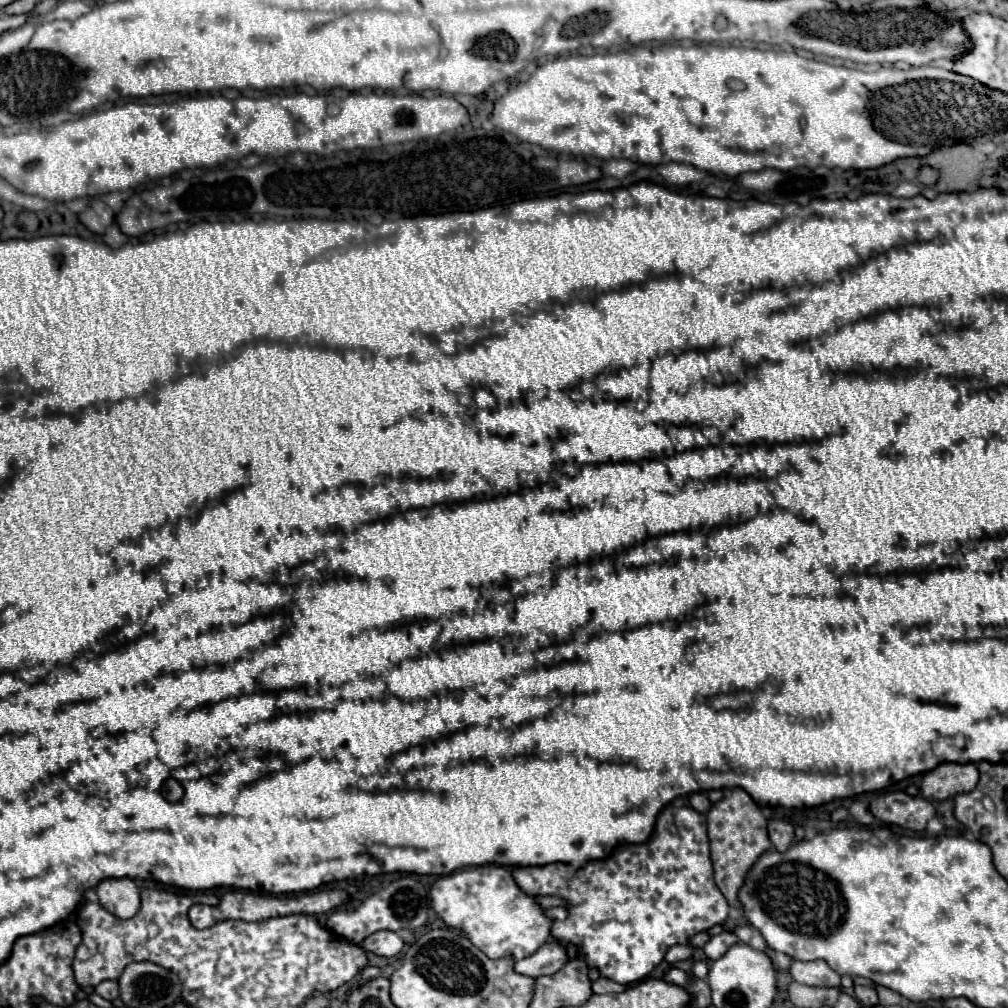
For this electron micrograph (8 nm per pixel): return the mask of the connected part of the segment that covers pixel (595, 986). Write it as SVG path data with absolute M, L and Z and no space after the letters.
M598 978L596 982L592 982L592 992L594 994L606 994L606 992L624 992L626 986L618 984L610 978Z

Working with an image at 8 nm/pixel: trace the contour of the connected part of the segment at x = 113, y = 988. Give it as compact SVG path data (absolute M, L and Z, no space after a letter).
M104 980L102 984L98 984L96 986L96 994L100 994L102 998L106 998L106 1000L116 1000L118 996L120 996L120 992L118 992L118 982L116 980Z

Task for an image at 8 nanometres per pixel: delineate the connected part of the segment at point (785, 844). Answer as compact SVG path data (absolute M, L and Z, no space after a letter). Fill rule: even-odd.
M768 820L768 836L778 852L786 852L794 842L794 828L784 820Z

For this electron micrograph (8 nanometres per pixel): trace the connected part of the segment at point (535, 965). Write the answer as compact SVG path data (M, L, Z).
M546 942L542 948L538 948L538 952L534 952L528 958L522 958L516 962L516 972L524 974L524 976L544 976L544 974L554 974L560 968L564 968L568 964L568 954L566 948L558 942Z

